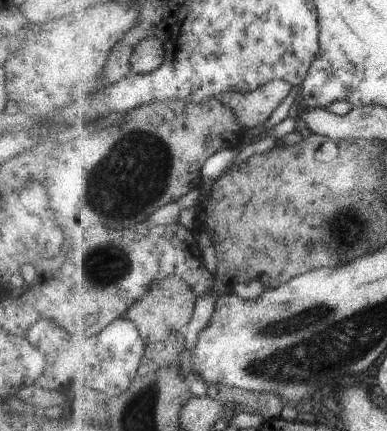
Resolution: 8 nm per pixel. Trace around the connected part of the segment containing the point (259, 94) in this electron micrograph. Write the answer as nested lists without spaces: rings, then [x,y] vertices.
[[[273,80],[252,92],[225,92],[217,99],[226,106],[231,106],[239,121],[246,127],[262,128],[273,111],[285,102],[291,93],[292,85],[285,80]]]

